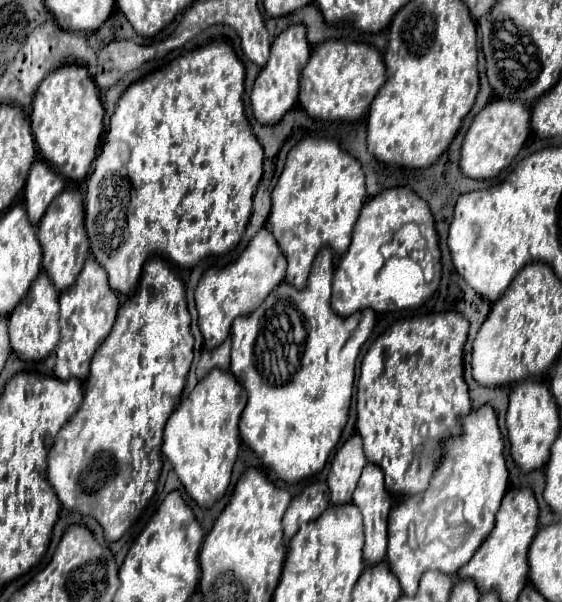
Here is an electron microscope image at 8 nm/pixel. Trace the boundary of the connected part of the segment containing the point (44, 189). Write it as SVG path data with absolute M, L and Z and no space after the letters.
M37 160L31 166L25 186L25 210L33 226L39 224L47 206L53 202L57 194L61 194L63 186L63 178L53 168L49 168L47 162Z

